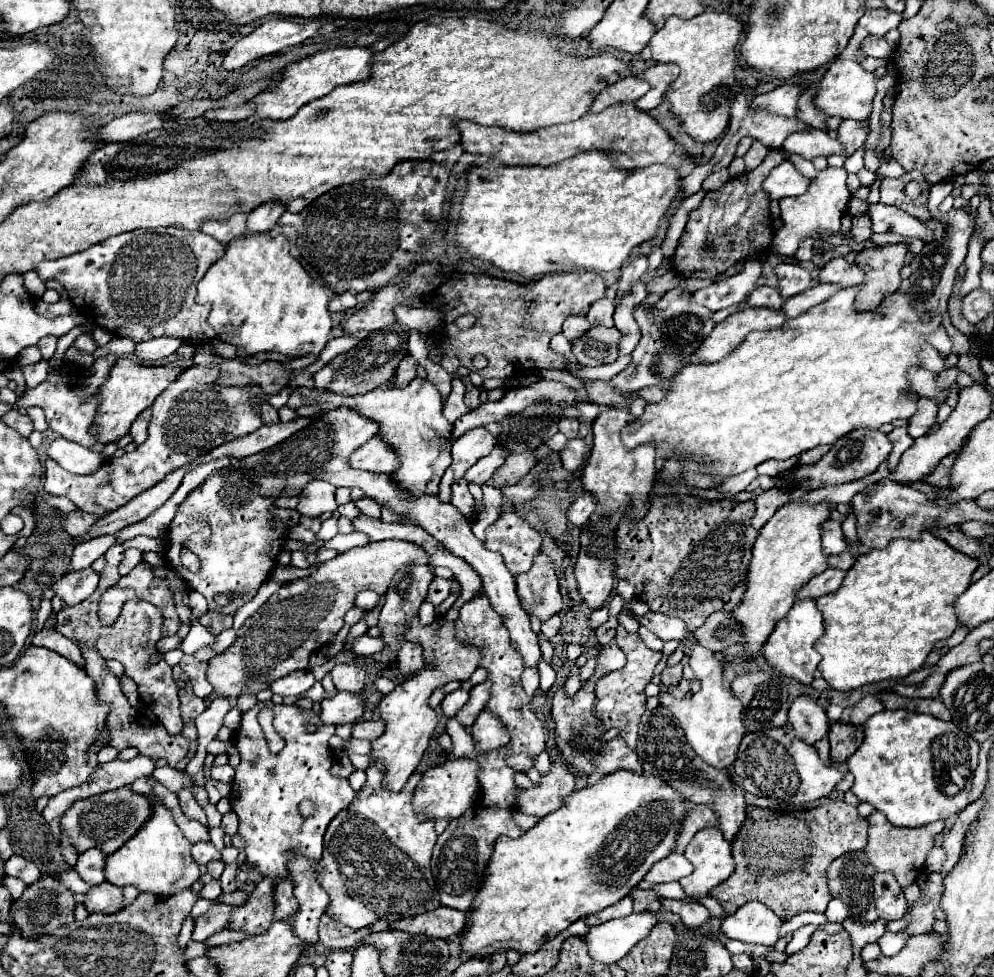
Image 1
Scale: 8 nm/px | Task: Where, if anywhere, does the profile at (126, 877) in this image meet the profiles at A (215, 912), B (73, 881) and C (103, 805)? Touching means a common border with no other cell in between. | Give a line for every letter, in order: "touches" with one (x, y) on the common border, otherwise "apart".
A: apart
B: apart
C: touches (141, 824)

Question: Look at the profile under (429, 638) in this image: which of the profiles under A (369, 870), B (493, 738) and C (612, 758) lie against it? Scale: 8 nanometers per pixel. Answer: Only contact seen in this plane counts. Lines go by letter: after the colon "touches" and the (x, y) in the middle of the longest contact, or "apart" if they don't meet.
A: touches (384, 775)
B: apart
C: apart

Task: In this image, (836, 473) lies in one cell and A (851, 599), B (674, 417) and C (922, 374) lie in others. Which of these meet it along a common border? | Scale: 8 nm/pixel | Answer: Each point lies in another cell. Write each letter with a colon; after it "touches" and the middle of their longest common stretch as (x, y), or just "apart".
A: apart
B: touches (856, 429)
C: apart

